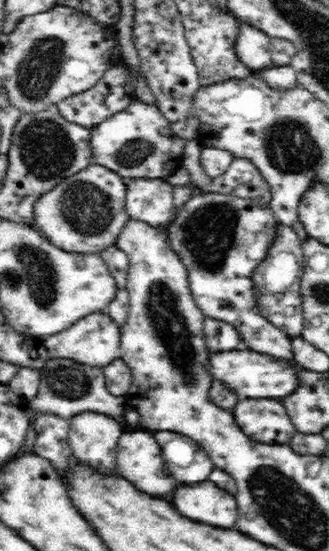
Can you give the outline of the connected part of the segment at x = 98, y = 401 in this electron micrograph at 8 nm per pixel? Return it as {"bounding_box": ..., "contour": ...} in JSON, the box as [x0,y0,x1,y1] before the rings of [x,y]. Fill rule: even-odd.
{"bounding_box":[28,358,129,419],"contour":[[[53,358],[43,369],[39,369],[39,373],[41,373],[41,386],[38,396],[28,400],[35,410],[49,411],[66,419],[82,410],[123,418],[129,407],[125,395],[115,395],[109,391],[108,378],[100,366],[89,366],[71,359]]]}

